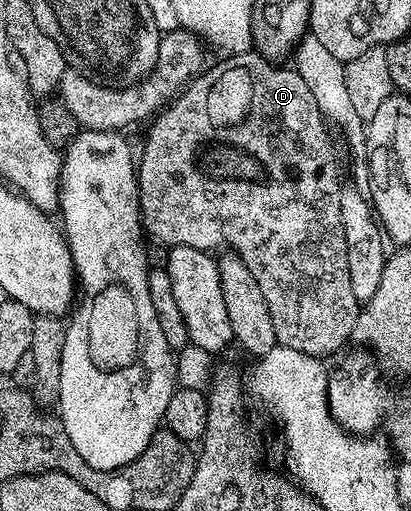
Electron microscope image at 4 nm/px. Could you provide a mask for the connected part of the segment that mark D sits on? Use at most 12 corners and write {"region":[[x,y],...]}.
{"region":[[224,57],[151,120],[140,218],[229,243],[279,346],[353,338],[303,74]]}

